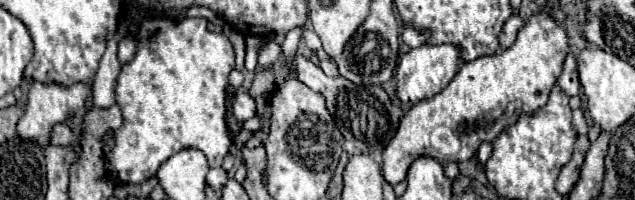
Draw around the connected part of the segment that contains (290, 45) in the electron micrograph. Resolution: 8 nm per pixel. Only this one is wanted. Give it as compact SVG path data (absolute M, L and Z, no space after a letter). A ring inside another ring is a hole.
M296 26L296 28L292 28L292 30L286 34L286 40L284 40L284 44L282 44L282 52L284 52L284 56L286 56L286 68L288 68L290 72L292 72L292 56L296 54L300 36L302 36L302 28Z

